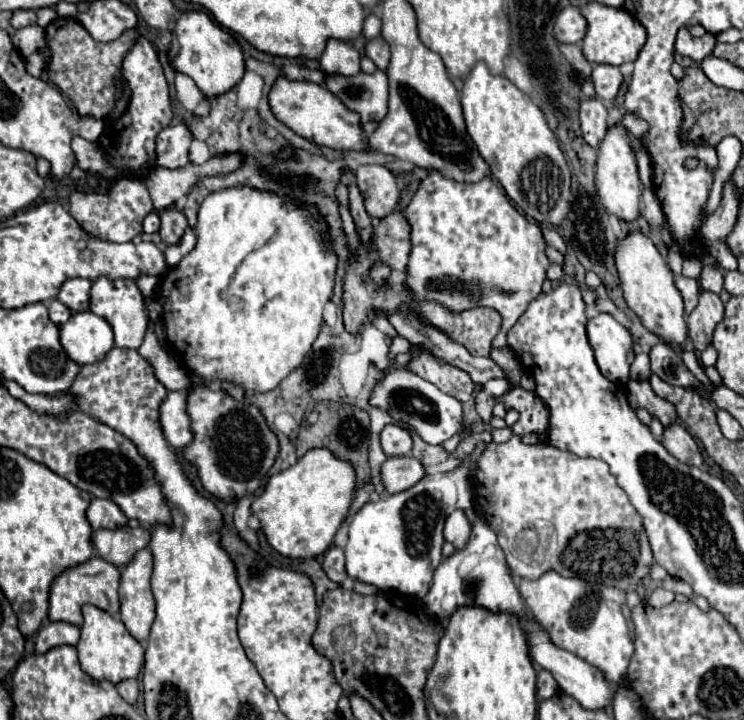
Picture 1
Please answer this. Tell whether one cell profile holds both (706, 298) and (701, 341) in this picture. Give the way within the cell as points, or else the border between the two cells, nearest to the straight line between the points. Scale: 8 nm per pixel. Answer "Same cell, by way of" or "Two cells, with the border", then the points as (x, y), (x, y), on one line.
Same cell, by way of (707, 339)

